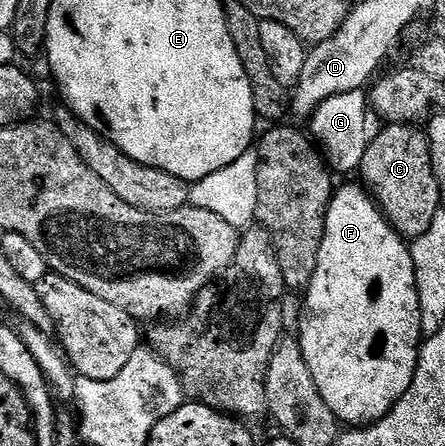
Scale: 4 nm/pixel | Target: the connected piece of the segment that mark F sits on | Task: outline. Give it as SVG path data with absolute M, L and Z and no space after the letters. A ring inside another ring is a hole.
M363 185L344 186L333 193L325 211L325 228L316 267L306 291L304 319L298 341L302 356L337 422L352 428L382 420L410 388L420 359L420 305L416 269L409 243L384 219Z

